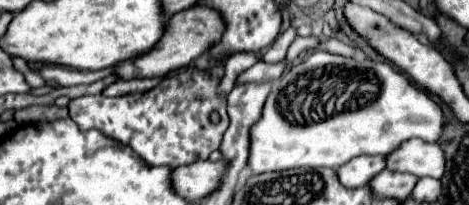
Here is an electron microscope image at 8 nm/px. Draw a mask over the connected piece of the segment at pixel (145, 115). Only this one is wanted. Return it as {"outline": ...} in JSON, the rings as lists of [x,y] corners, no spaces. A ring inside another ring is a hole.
{"outline":[[[181,69],[161,79],[157,87],[145,93],[131,93],[121,97],[85,95],[69,103],[69,117],[81,129],[99,129],[107,137],[129,145],[149,165],[191,165],[197,159],[209,159],[219,149],[223,133],[227,131],[229,117],[225,99],[217,93],[219,79],[209,77],[199,69]],[[211,113],[219,113],[219,123],[211,121]]]}

